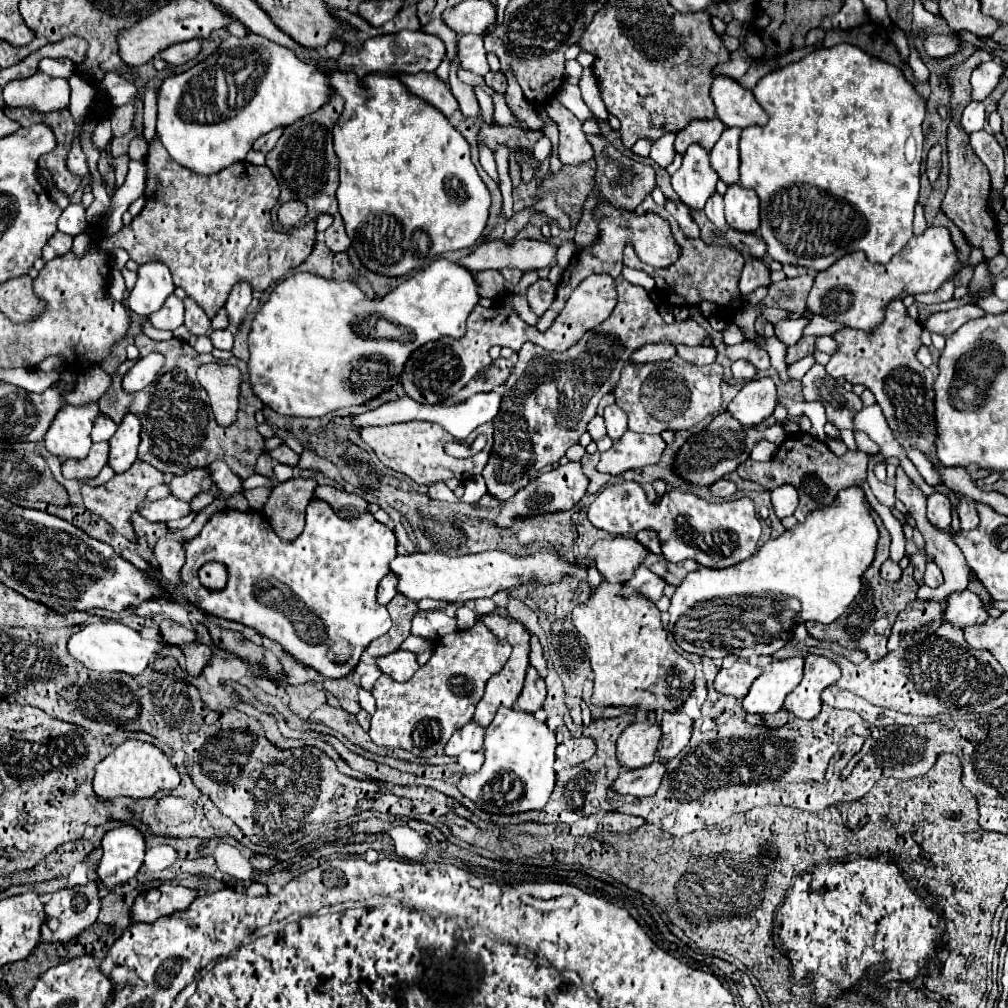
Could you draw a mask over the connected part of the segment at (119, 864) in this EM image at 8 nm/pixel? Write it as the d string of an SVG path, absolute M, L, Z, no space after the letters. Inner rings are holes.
M119 826L109 830L101 840L103 858L97 866L97 882L109 892L133 878L145 858L143 834L133 826Z

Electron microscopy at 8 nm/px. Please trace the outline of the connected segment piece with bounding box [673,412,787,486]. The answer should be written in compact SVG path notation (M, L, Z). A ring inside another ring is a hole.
M723 412L723 414L715 416L713 422L705 430L691 434L687 438L687 442L677 450L673 472L693 486L709 486L709 484L721 480L723 476L727 476L729 472L735 472L737 466L749 458L755 442L767 440L781 446L781 442L785 442L785 438L787 438L787 434L779 424L767 426L765 430L745 428L729 412Z

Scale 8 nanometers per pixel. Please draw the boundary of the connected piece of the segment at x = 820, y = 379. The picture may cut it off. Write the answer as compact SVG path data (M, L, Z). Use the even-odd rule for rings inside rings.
M815 364L803 382L805 400L817 400L825 406L827 420L839 430L853 430L853 416L863 408L863 402L857 394L847 392L835 378L825 372L825 366Z

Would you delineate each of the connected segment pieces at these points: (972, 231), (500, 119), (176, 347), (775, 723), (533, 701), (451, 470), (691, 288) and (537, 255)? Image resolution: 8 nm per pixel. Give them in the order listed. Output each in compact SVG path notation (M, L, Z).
M977 50L969 60L965 60L961 66L957 66L953 72L949 72L949 82L951 82L951 122L949 122L949 130L947 130L947 150L949 150L949 186L947 194L943 198L941 210L947 214L947 218L953 220L953 224L963 232L963 236L967 238L967 242L973 248L981 248L983 256L989 260L995 254L999 254L1001 244L999 244L999 236L997 236L997 222L993 220L993 216L987 212L987 204L991 198L991 180L985 164L977 158L977 154L973 152L973 148L969 146L969 136L963 134L961 128L961 112L963 108L971 102L971 72L983 64L993 60L991 52L985 50Z
M502 94L491 96L494 104L494 118L501 126L512 125L518 127L517 119L513 116L511 110L504 103L505 97Z
M137 334L135 336L135 346L139 348L139 356L147 356L151 352L159 352L165 356L165 364L161 366L157 378L143 390L139 392L133 392L133 394L127 394L123 388L121 388L121 376L125 374L125 370L129 368L129 362L119 366L115 374L111 374L111 386L107 388L107 392L99 398L99 410L109 416L115 424L121 424L123 416L127 412L131 414L137 414L137 418L141 420L141 444L139 444L139 460L155 466L157 470L161 470L163 474L167 476L177 476L177 474L185 474L187 470L193 470L193 468L207 468L211 462L215 460L223 460L227 462L227 466L231 468L231 472L235 476L239 476L241 480L247 480L249 476L253 476L255 472L255 462L261 454L265 454L265 438L257 432L257 422L255 422L255 416L253 416L253 410L251 414L247 414L245 410L239 410L237 414L237 422L229 428L223 428L215 422L215 416L213 416L213 410L209 406L209 398L207 398L207 392L199 386L197 382L197 368L203 364L201 362L201 354L197 354L187 342L183 340L177 340L177 338L171 338L167 342L155 342L151 338L147 338L145 334Z
M783 708L775 714L765 714L765 716L757 716L757 714L747 714L745 720L753 726L753 724L761 724L761 726L769 726L769 728L781 728L787 724L789 720L789 712L785 712Z
M527 668L525 686L523 686L523 692L521 692L519 700L517 700L517 708L523 710L523 712L531 712L533 714L543 706L545 696L547 696L545 682L537 676L537 672L533 668Z
M405 422L405 424L391 424L391 426L369 426L363 428L361 432L361 440L377 454L377 458L391 470L401 472L405 476L409 476L411 480L415 480L417 484L425 484L431 486L435 482L443 482L449 478L459 478L459 480L467 480L475 474L481 474L481 470L485 468L487 460L489 460L489 452L487 448L483 448L479 454L475 454L473 458L467 460L457 460L451 458L443 452L443 444L445 442L453 442L455 438L451 434L445 434L445 430L437 424L431 422Z
M645 196L645 200L635 208L635 214L645 214L645 212L658 212L660 216L665 218L670 225L673 237L681 248L681 258L671 266L671 268L653 268L649 264L643 264L631 250L631 246L627 246L625 254L623 254L623 264L625 266L631 266L631 268L637 268L637 270L643 270L647 272L653 280L657 280L659 284L655 284L655 290L659 292L659 296L663 298L665 304L669 306L697 306L701 302L715 302L717 306L717 318L723 320L723 322L733 322L733 316L735 316L735 306L733 306L733 300L737 296L741 296L739 288L737 288L737 282L739 282L739 276L741 276L741 270L743 270L743 264L745 264L745 258L741 256L741 252L737 252L735 248L717 248L717 246L707 246L701 238L690 239L686 238L680 229L676 220L663 208L657 206L653 202L651 196Z
M501 240L483 242L475 248L469 256L461 258L461 266L465 266L469 272L477 274L481 270L499 270L505 266L519 268L519 270L539 270L547 268L555 262L557 248L547 242L539 240L515 240L511 246L507 246Z

